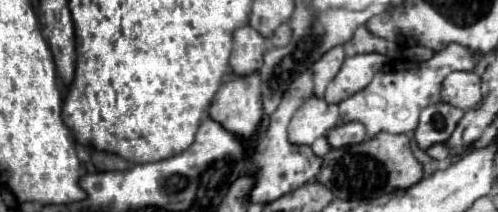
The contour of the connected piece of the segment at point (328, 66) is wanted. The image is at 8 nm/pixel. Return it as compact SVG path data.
M335 46L329 52L325 52L315 64L313 64L313 76L315 76L315 94L317 98L323 98L325 86L329 84L329 80L335 78L335 74L339 72L341 64L345 60L345 52L343 46Z

